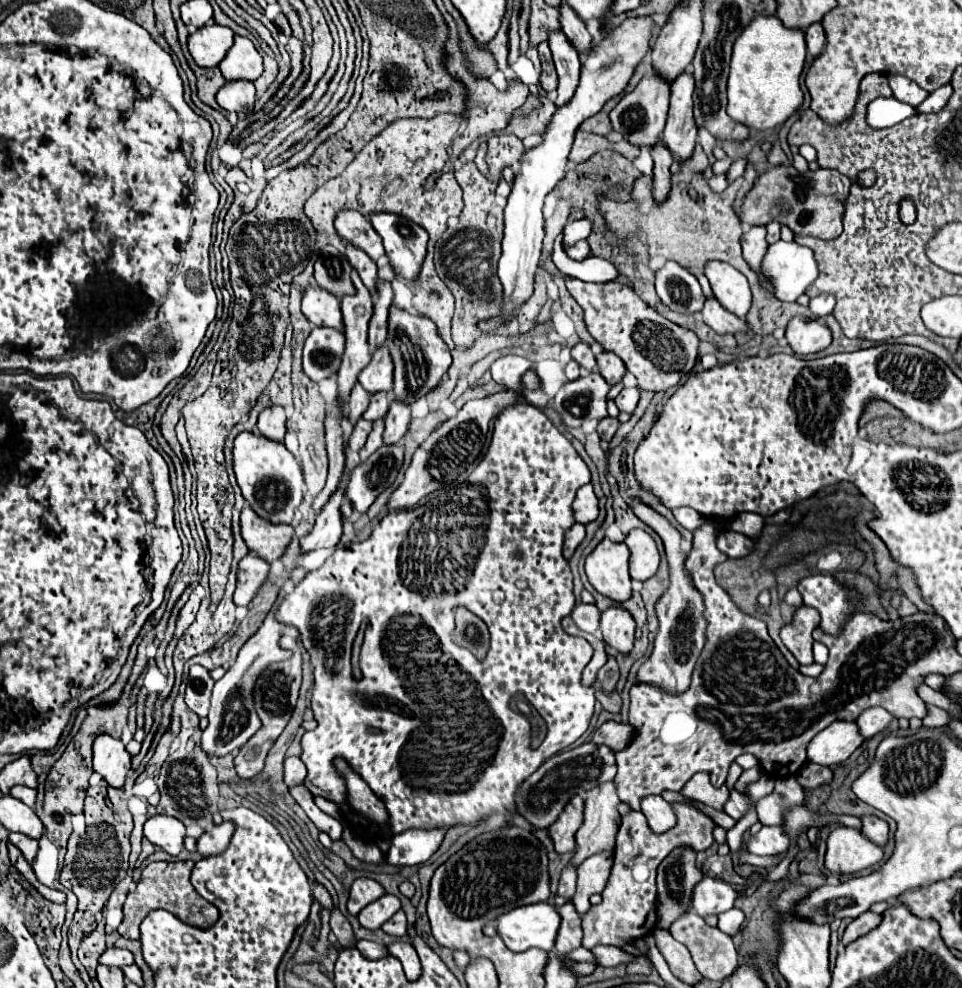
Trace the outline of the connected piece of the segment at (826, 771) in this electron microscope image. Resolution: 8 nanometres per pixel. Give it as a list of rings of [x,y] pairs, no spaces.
[[[807,763],[803,767],[803,771],[799,771],[797,781],[807,789],[811,787],[819,787],[819,785],[829,785],[833,781],[833,773],[829,767],[823,765],[815,765],[815,763]]]

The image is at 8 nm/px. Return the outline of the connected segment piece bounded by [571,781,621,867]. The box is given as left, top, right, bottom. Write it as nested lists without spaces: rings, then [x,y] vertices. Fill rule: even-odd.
[[[613,781],[601,783],[595,789],[587,791],[585,821],[575,835],[577,849],[571,865],[579,867],[595,851],[615,845],[615,815],[619,813],[617,808],[620,802]]]

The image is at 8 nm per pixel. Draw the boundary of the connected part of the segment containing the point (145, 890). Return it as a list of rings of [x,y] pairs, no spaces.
[[[161,861],[161,863],[149,863],[143,869],[143,873],[141,873],[141,879],[139,879],[135,891],[131,891],[127,895],[127,901],[125,901],[125,907],[123,907],[125,919],[119,925],[119,933],[123,937],[129,937],[129,939],[139,939],[139,923],[153,909],[171,911],[183,923],[189,923],[189,925],[195,925],[195,927],[201,927],[201,929],[211,927],[219,919],[219,911],[217,911],[215,905],[211,905],[209,901],[205,901],[195,891],[195,887],[191,885],[189,875],[191,875],[193,865],[195,865],[193,861],[177,861],[177,863],[165,863],[165,861]]]

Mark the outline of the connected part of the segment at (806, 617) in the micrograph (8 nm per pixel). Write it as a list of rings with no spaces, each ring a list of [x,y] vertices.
[[[801,607],[797,609],[793,621],[789,625],[785,625],[781,629],[781,639],[785,643],[785,647],[793,653],[793,657],[801,663],[801,665],[809,665],[813,663],[813,629],[819,625],[821,617],[819,611],[811,609],[811,607]]]

